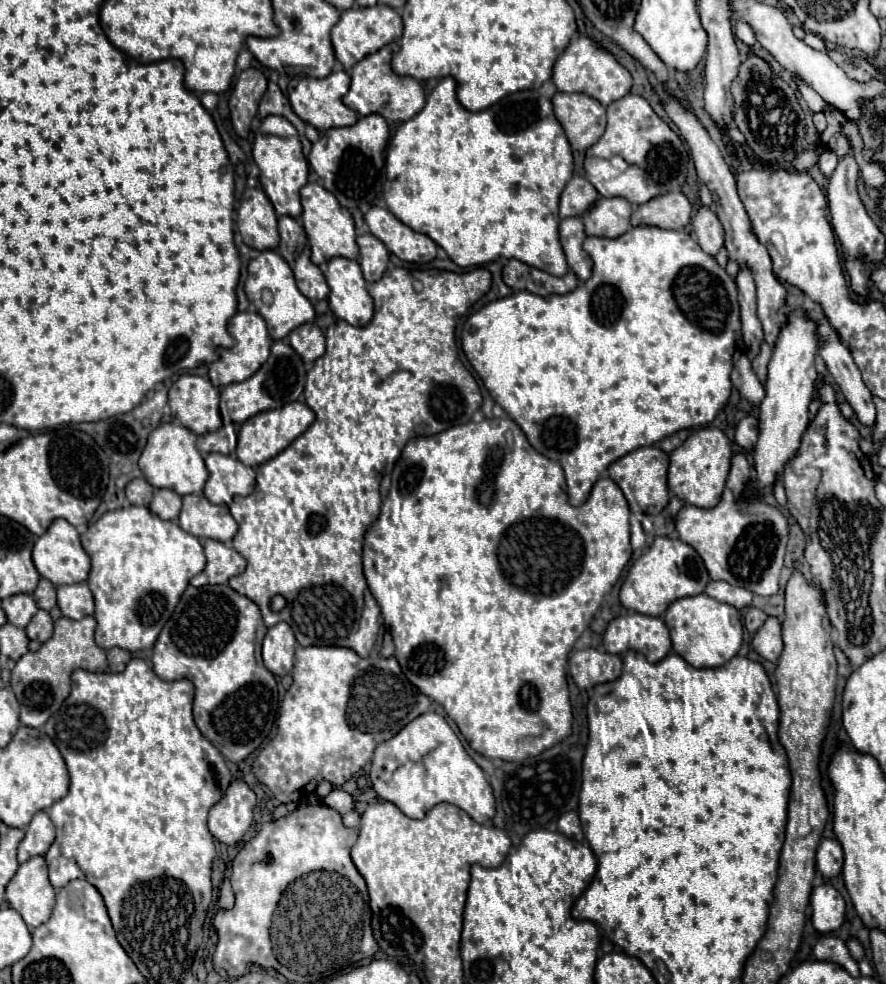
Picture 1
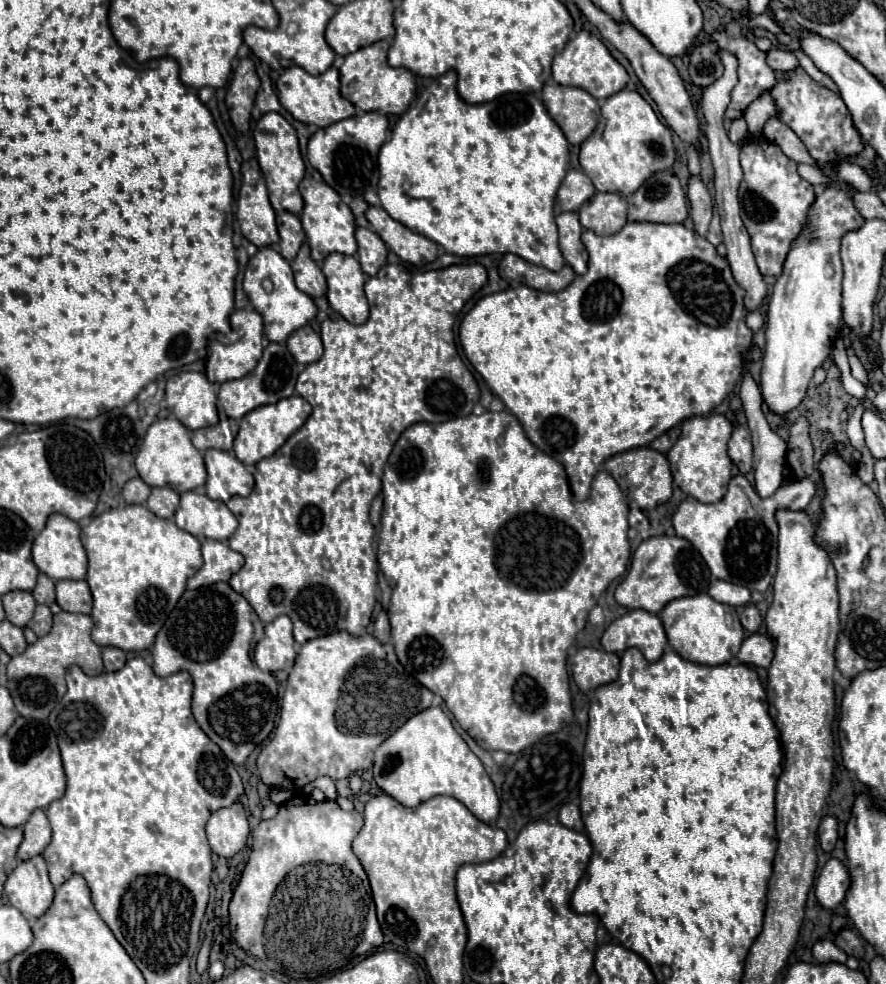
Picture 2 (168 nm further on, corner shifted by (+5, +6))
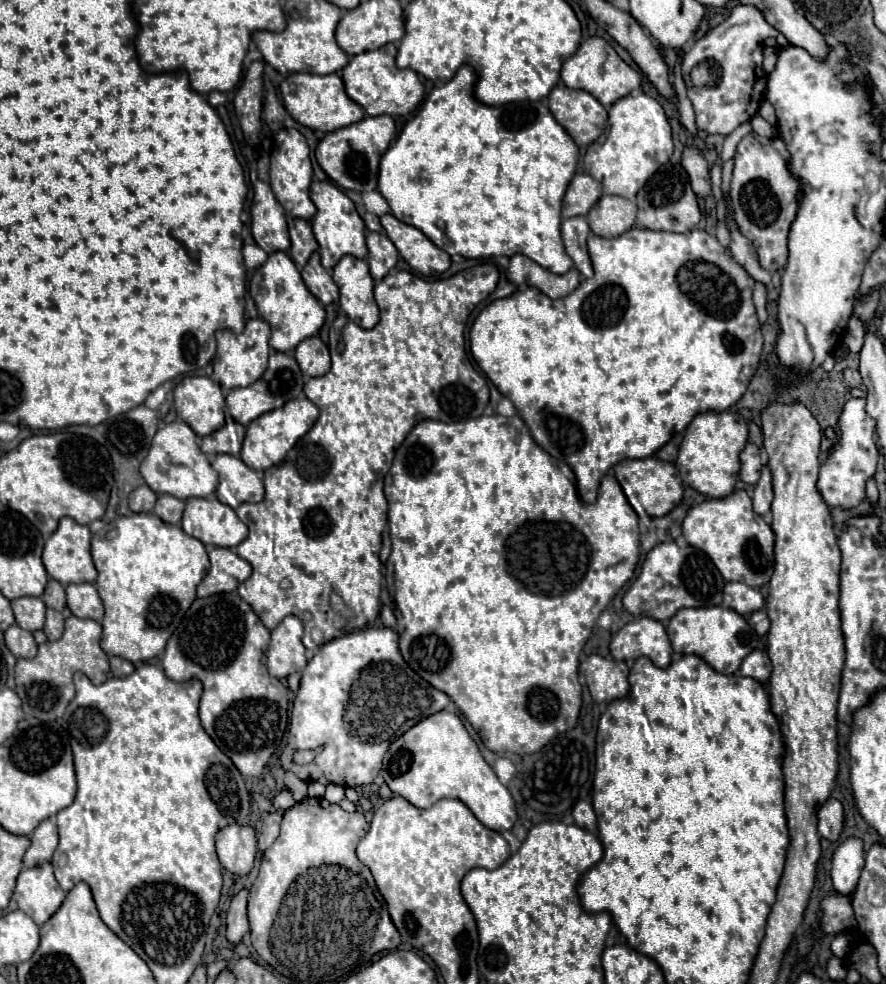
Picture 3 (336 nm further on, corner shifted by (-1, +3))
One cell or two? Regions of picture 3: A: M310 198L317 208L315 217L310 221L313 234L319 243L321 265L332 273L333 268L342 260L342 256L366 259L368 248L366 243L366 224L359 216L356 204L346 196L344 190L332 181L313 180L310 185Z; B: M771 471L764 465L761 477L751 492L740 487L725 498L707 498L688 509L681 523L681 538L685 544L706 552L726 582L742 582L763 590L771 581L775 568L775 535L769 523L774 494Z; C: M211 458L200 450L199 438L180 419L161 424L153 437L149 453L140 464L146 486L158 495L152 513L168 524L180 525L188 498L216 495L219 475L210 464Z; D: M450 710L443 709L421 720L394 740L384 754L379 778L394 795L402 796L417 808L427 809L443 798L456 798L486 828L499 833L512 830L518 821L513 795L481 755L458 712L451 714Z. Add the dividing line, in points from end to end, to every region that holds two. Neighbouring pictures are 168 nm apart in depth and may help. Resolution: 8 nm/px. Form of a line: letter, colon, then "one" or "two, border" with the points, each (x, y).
A: one
B: two, border (750, 492), (752, 508), (766, 518)
C: two, border (158, 495), (169, 493), (185, 501)
D: one

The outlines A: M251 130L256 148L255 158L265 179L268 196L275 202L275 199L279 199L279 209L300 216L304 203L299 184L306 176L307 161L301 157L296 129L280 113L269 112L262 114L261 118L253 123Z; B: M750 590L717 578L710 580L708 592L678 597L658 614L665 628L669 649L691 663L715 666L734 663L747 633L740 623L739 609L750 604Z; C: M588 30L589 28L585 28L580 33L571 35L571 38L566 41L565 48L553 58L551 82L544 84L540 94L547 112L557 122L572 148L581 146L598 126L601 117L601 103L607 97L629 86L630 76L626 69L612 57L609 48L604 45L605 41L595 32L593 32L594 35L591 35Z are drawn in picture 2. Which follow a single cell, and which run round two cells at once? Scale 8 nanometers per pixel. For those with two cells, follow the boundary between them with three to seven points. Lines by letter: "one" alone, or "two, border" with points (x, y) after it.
A: one
B: two, border (708, 592), (718, 602), (731, 604), (738, 609)
C: two, border (551, 81), (584, 88), (600, 103)

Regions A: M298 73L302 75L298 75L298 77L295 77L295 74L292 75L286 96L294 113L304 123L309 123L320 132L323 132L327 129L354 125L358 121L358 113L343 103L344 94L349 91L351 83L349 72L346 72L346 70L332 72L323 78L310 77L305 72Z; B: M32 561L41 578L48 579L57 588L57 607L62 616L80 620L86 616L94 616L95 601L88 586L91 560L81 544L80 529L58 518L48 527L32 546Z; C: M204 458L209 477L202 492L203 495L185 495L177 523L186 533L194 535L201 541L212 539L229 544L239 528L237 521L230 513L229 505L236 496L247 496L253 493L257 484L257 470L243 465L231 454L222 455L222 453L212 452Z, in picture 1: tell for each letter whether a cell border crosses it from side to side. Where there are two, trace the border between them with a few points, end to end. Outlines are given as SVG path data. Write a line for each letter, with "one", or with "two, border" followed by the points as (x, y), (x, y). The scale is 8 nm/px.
A: one
B: two, border (86, 582), (62, 584), (56, 587)
C: two, border (203, 495), (211, 502), (228, 506)

